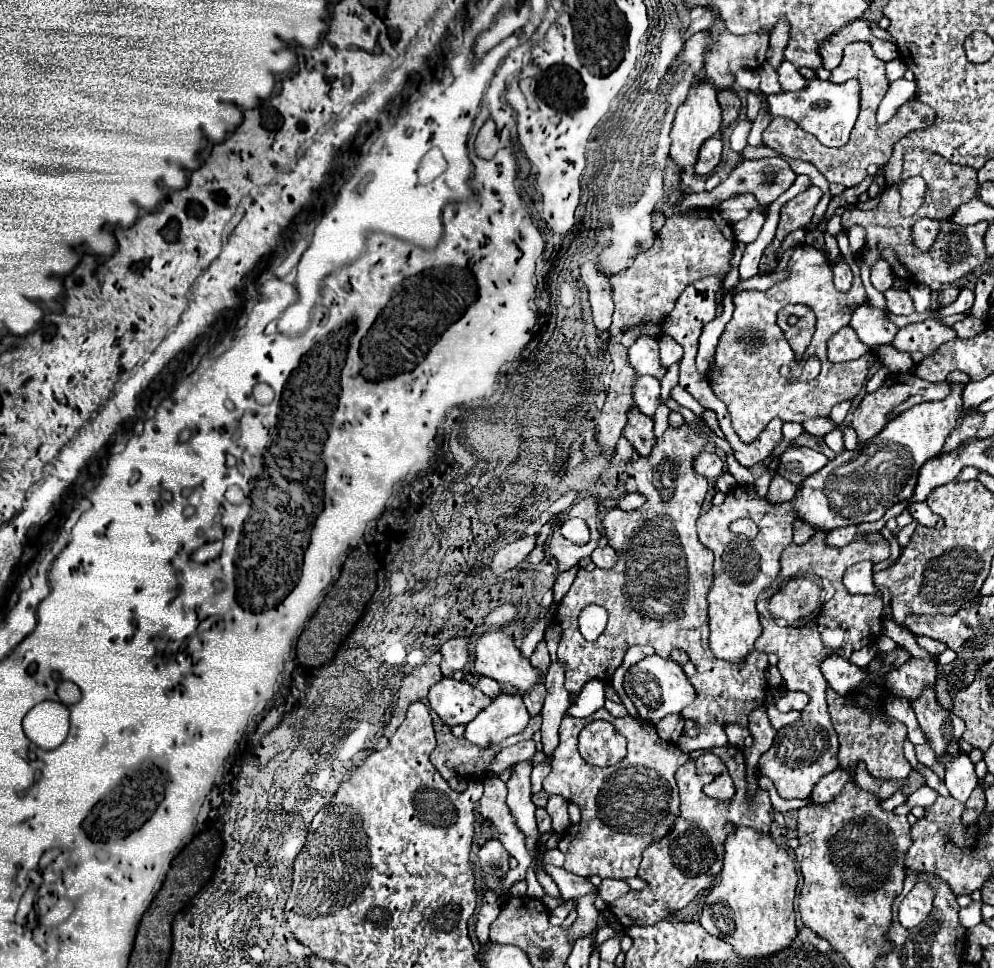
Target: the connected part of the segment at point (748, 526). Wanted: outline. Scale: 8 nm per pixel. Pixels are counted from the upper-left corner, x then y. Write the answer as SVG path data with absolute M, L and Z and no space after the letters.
M737 520L737 522L731 524L731 530L733 530L735 534L745 534L745 536L749 536L749 538L757 536L757 526L755 526L751 520Z

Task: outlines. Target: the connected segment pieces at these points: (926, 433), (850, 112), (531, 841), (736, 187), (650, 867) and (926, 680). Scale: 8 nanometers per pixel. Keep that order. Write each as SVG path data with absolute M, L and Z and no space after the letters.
M951 382L953 392L949 392L945 400L935 404L917 404L901 412L897 418L887 422L881 434L859 444L859 450L845 450L837 454L835 460L827 462L825 468L807 476L795 496L797 516L815 528L835 530L839 526L875 522L883 518L885 510L893 504L909 500L917 484L919 468L941 452L945 438L955 428L957 416L963 410L963 386L965 384Z
M811 78L807 80L807 86L801 92L779 92L767 96L767 112L771 118L789 118L805 132L813 132L813 136L823 146L845 146L849 140L849 134L855 126L857 114L859 114L859 82L849 80L845 84L833 84L827 80Z
M519 762L515 764L511 778L507 782L507 806L511 814L515 816L519 828L527 836L527 848L535 848L539 840L537 822L535 822L535 804L531 802L531 762Z
M763 158L763 160L753 160L753 162L743 162L739 164L717 188L713 188L711 192L697 192L697 194L689 194L685 196L685 200L675 206L673 210L665 210L665 216L673 216L675 212L689 212L689 210L699 210L699 208L711 208L713 204L719 204L723 200L727 200L733 194L741 194L741 192L751 192L757 202L767 210L771 206L773 200L777 200L793 182L795 182L797 174L791 170L791 166L783 160L783 158Z
M731 744L713 748L713 754L721 756L725 762L733 782L735 782L735 796L729 800L718 800L707 796L703 792L703 785L710 782L711 774L698 775L695 760L701 756L701 750L689 754L689 760L676 772L675 778L679 788L681 806L675 826L663 836L659 842L653 842L643 852L643 862L639 866L637 876L647 882L645 890L627 892L625 896L617 898L611 906L611 914L623 926L647 926L665 920L671 912L685 908L699 892L711 888L717 874L723 866L723 840L729 832L737 826L753 826L759 832L767 832L772 823L772 805L767 791L759 789L755 800L745 798L747 782L745 782L745 764L743 752Z
M909 658L901 668L895 668L885 678L887 688L895 696L903 696L907 700L915 700L917 692L923 690L923 686L933 684L937 676L937 658Z

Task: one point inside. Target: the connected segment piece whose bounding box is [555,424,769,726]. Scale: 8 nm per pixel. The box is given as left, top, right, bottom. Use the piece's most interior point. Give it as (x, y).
(655, 594)

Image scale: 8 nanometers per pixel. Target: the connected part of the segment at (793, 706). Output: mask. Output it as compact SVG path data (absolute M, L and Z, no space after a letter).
M785 692L779 700L777 700L777 710L779 712L791 712L791 710L803 710L805 704L809 702L809 696L805 692Z

